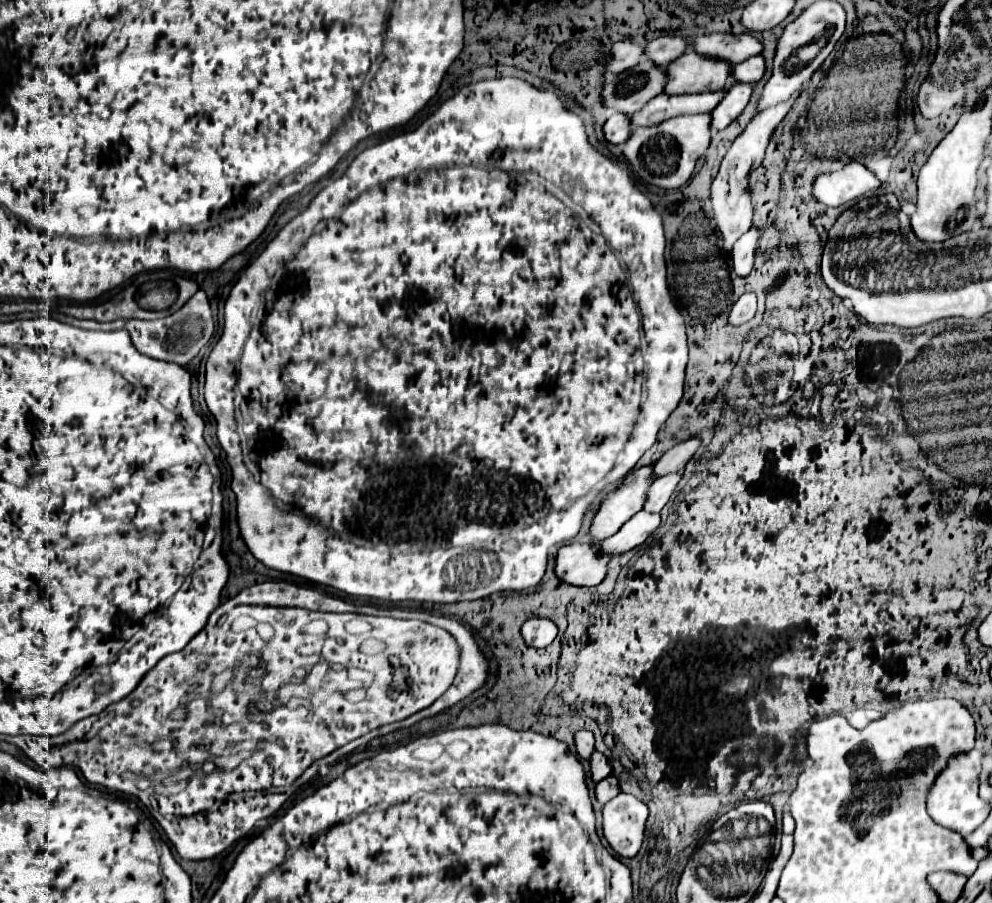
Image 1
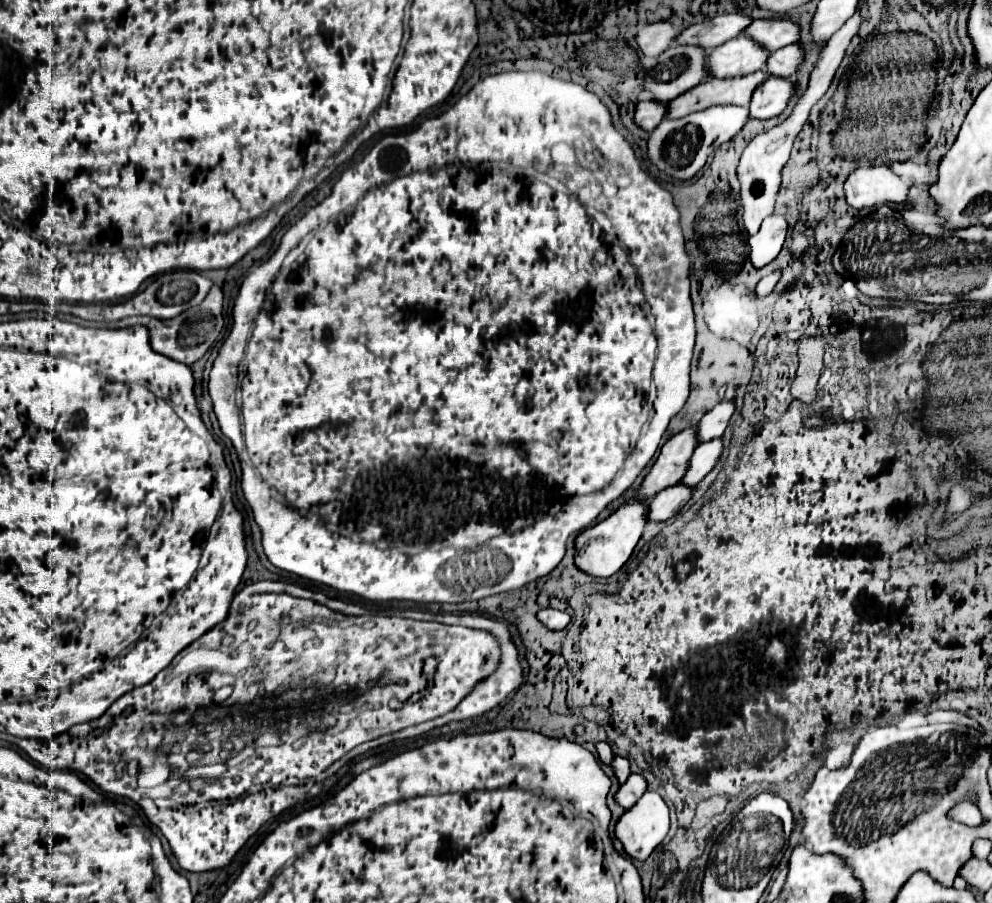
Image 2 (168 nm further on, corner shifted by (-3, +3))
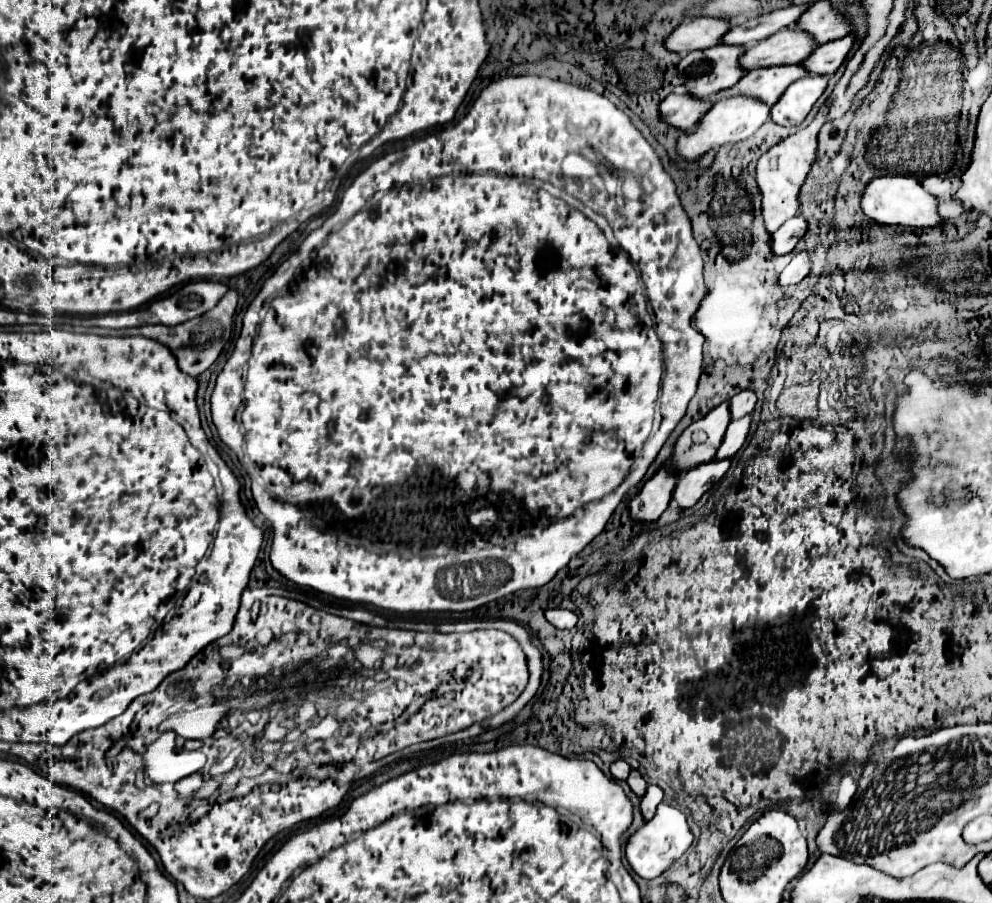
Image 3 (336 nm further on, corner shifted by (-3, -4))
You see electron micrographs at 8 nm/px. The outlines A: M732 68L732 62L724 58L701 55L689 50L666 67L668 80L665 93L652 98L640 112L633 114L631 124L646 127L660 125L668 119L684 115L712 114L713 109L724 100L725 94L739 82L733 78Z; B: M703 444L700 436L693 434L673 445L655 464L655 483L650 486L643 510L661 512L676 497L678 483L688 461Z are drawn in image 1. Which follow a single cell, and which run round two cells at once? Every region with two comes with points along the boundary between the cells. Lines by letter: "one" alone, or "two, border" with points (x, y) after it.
A: two, border (732, 78), (716, 90), (681, 94), (665, 92)
B: two, border (682, 470), (667, 472), (655, 478)

